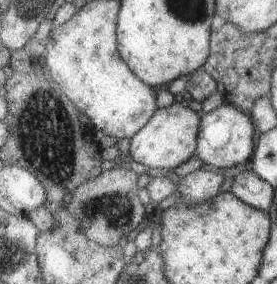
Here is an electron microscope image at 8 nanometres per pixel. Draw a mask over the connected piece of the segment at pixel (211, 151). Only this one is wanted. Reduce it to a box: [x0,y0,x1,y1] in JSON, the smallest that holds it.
[194,102,253,169]

